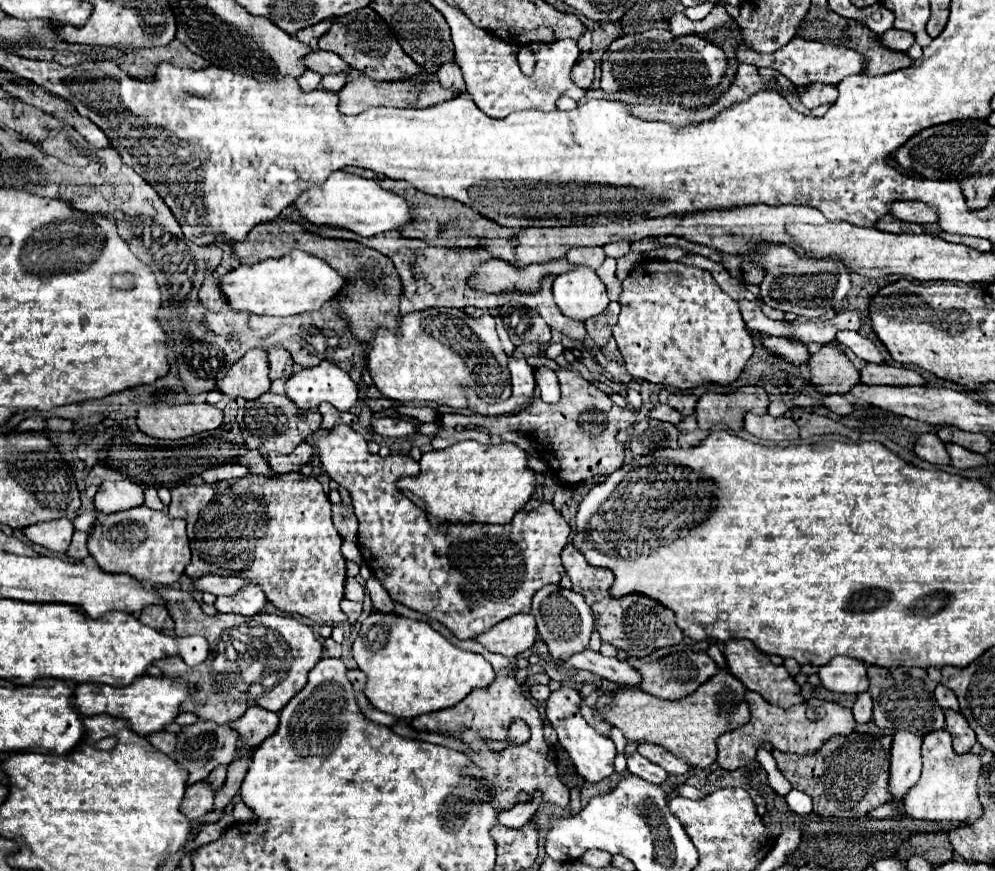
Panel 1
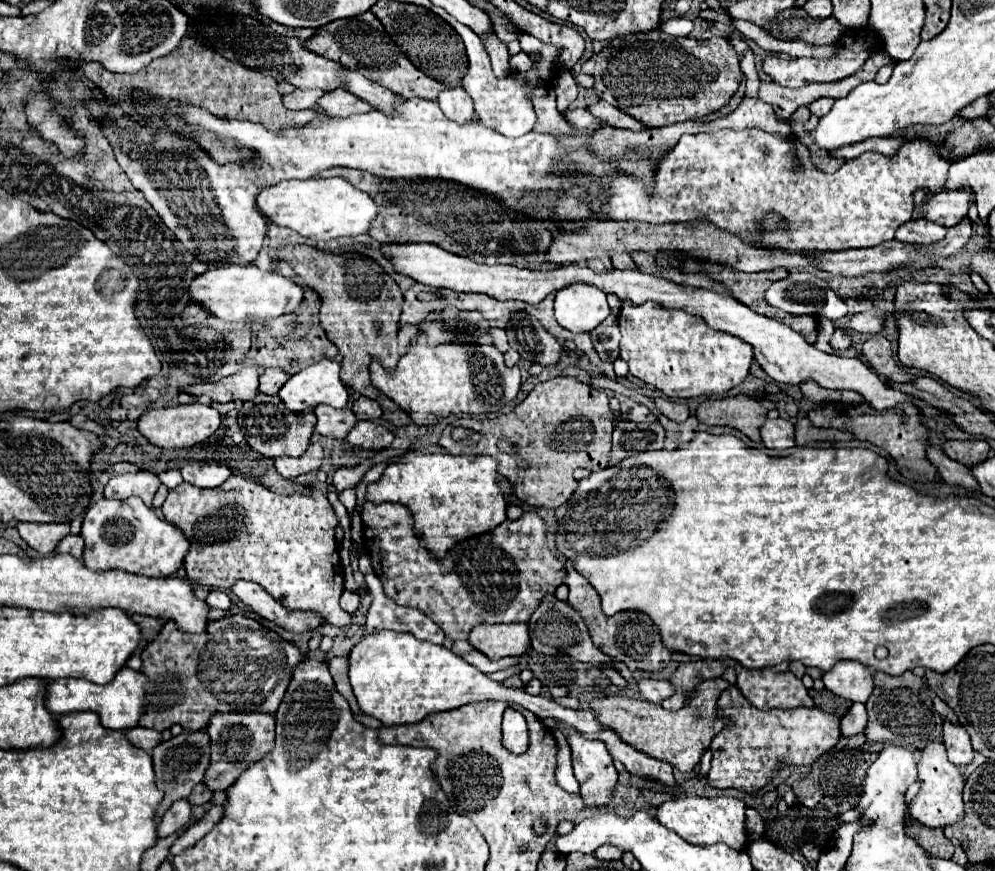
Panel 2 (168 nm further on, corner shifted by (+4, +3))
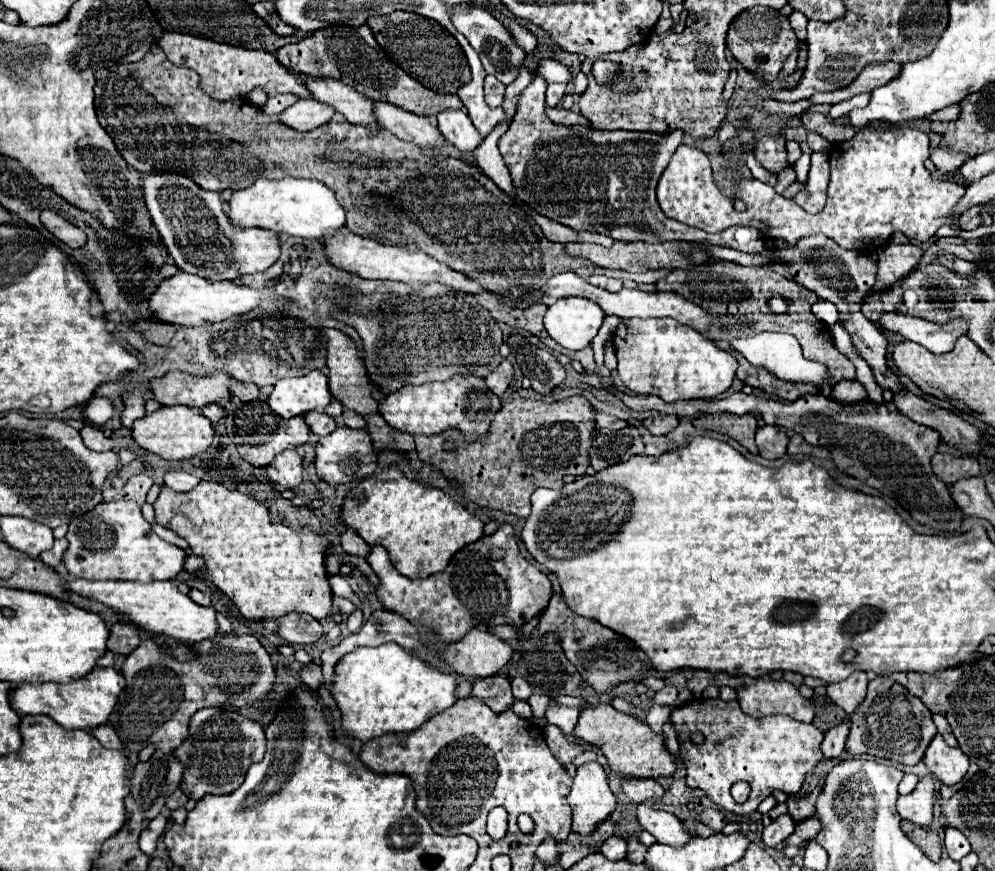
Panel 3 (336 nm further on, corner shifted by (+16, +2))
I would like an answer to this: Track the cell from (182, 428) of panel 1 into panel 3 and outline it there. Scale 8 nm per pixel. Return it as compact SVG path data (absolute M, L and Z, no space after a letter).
M184 405L160 407L158 411L144 415L142 419L136 419L132 425L132 437L142 449L172 461L190 459L194 455L204 453L212 443L212 435L214 435L214 429L210 419L206 419L200 411L192 407L184 407Z

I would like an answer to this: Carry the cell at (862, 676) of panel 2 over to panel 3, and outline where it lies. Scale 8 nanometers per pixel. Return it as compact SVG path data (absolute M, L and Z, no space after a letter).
M854 671L844 681L828 683L826 685L826 695L850 715L856 709L856 705L866 697L866 685L868 685L866 673L864 671Z

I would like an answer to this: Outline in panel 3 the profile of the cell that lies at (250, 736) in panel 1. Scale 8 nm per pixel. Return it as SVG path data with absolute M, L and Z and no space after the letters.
M218 707L200 709L192 717L190 735L174 751L176 757L186 767L180 789L184 787L184 793L196 801L200 801L208 793L212 795L232 793L244 783L248 767L256 761L262 761L264 751L266 751L266 739L260 723L234 711L218 713Z

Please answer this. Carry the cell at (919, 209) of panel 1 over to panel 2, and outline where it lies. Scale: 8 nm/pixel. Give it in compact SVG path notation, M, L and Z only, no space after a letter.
M952 190L952 192L942 192L924 202L924 214L926 220L932 220L936 224L942 224L946 228L956 226L964 218L968 218L968 208L970 202L974 200L974 194L968 190Z

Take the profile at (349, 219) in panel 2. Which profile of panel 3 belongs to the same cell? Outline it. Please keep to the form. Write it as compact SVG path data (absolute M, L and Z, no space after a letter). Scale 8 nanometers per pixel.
M294 177L258 179L252 187L234 191L228 205L230 205L228 217L238 227L262 227L262 229L268 229L274 233L288 233L288 235L302 237L302 239L324 239L326 233L340 231L346 225L346 213L344 213L342 205L336 201L334 191L316 179L294 179Z

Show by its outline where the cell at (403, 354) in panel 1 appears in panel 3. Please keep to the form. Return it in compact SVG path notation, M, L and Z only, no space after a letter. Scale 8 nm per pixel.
M454 375L448 381L432 381L422 385L404 385L402 389L390 393L380 401L380 415L388 425L408 431L410 435L434 435L442 433L448 427L460 429L466 437L476 439L484 435L494 419L494 413L500 409L500 399L490 391L486 379L476 375Z

